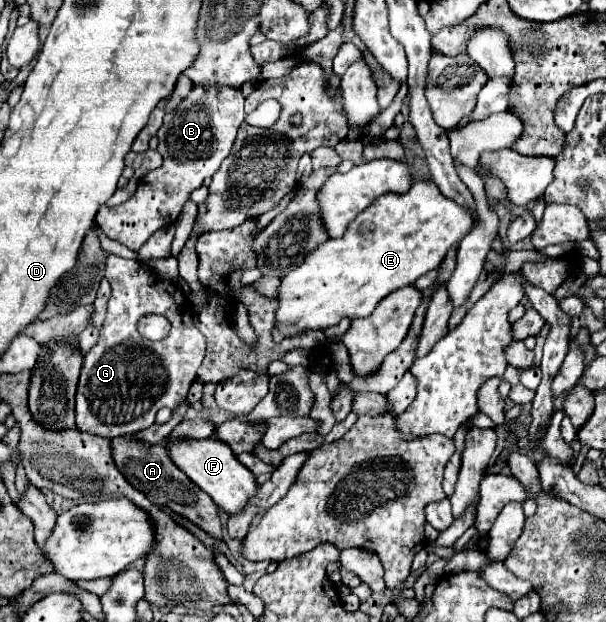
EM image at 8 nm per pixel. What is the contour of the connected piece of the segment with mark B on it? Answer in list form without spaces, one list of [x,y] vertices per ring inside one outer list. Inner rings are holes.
[[[193,87],[193,91],[177,105],[177,109],[165,115],[163,127],[157,133],[159,147],[157,151],[163,157],[163,165],[151,173],[147,173],[135,191],[135,195],[117,205],[103,205],[97,213],[97,225],[101,231],[127,245],[133,251],[139,247],[161,227],[173,225],[183,209],[183,205],[191,199],[191,191],[203,185],[203,179],[213,177],[221,167],[223,159],[229,155],[237,129],[245,121],[243,111],[243,93],[233,87]]]

